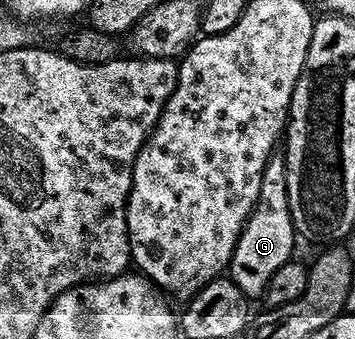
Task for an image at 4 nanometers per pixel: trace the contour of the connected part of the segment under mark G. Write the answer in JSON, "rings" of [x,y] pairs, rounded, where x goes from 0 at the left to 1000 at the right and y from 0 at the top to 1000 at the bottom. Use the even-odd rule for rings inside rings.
{"rings":[[[772,457],[738,504],[738,552],[727,552],[721,605],[659,729],[659,752],[637,796],[639,814],[687,861],[690,876],[741,879],[761,823],[772,823],[772,799],[825,767],[823,732],[834,711],[839,714],[839,690],[817,634],[817,587],[806,552],[806,481],[797,460]]]}

